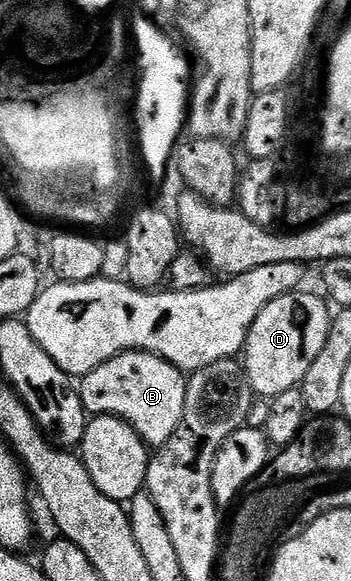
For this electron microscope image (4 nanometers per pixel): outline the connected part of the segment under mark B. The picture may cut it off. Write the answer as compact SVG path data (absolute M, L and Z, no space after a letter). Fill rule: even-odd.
M124 351L121 355L115 355L110 361L98 365L98 369L94 369L89 375L83 376L78 383L80 399L89 416L117 415L120 419L125 419L152 449L163 447L178 429L186 405L187 388L188 379L185 372L148 351Z

